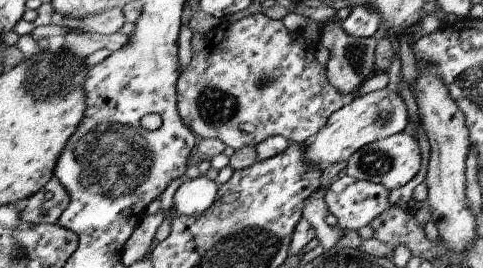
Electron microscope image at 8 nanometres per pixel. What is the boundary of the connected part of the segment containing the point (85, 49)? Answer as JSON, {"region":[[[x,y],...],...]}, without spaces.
{"region":[[[69,31],[63,37],[63,46],[60,51],[67,51],[77,57],[88,57],[99,49],[117,51],[123,45],[129,45],[129,35],[120,32],[115,35],[98,35],[93,33],[81,33],[81,31]]]}

